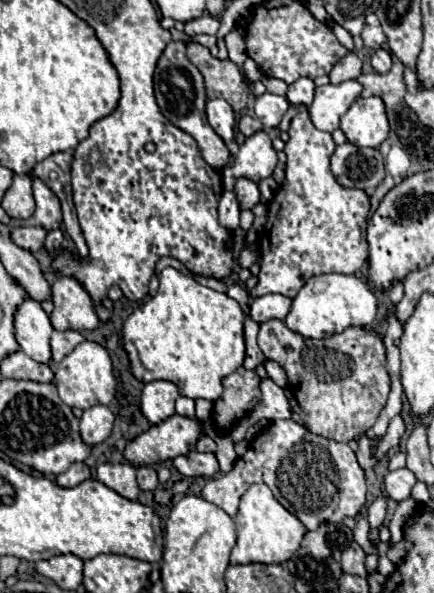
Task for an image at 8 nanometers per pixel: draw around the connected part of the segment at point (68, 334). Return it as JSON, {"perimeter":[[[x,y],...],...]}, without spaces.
{"perimeter":[[[54,331],[52,333],[52,339],[50,339],[54,363],[60,363],[82,341],[84,341],[84,337],[78,331]]]}

